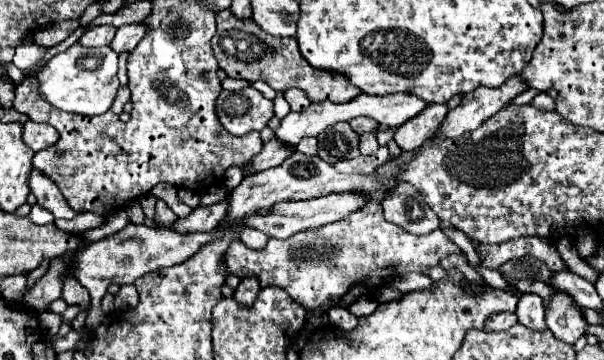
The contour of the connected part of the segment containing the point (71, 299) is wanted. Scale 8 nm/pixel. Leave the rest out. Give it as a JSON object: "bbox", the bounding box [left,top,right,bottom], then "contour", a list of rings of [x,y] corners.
{"bbox":[61,278,91,310],"contour":[[[67,278],[67,280],[65,280],[61,298],[63,298],[69,306],[73,306],[73,304],[81,306],[81,310],[89,310],[89,306],[91,306],[91,296],[89,296],[87,288],[81,286],[75,278]]]}

